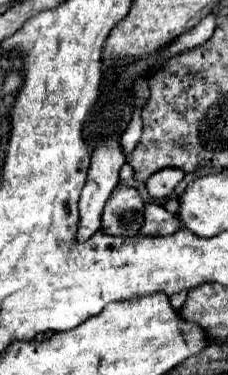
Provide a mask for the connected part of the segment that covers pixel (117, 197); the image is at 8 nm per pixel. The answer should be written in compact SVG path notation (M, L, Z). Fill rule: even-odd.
M117 184L103 210L101 228L113 236L139 234L139 222L143 222L143 200L131 186Z

